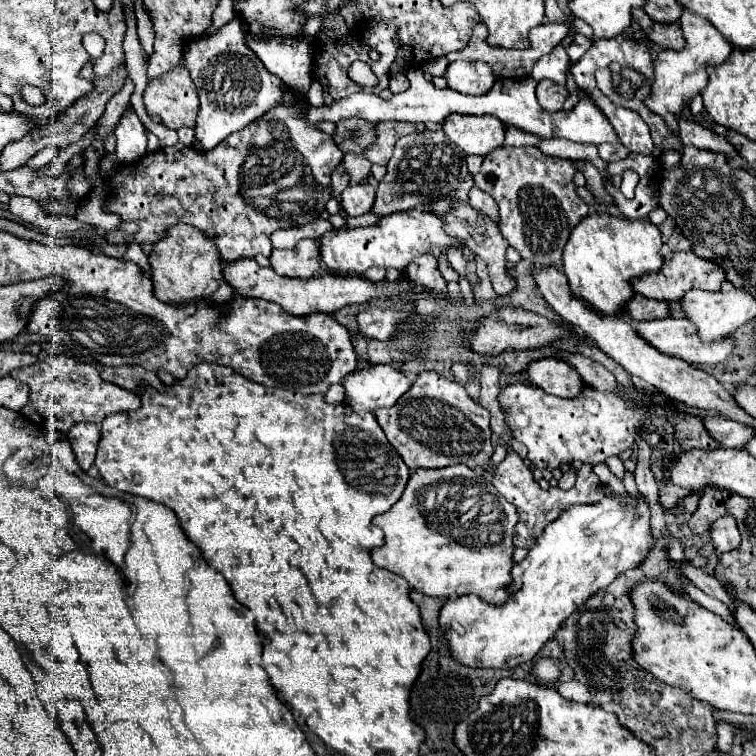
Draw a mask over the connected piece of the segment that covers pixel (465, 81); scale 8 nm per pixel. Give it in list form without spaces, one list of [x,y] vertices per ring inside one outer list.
[[[456,60],[448,64],[444,78],[450,90],[474,96],[488,92],[488,88],[492,88],[496,80],[492,70],[488,70],[484,62],[470,62],[470,60]]]

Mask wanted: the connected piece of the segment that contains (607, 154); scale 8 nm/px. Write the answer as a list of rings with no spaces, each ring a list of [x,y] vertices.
[[[616,142],[616,144],[600,144],[598,152],[600,152],[600,158],[604,162],[620,162],[620,160],[624,160],[628,156],[628,150],[620,142]]]

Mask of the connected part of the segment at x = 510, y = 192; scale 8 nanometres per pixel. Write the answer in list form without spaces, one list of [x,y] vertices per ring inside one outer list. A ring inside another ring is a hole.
[[[504,146],[492,150],[474,182],[488,192],[500,208],[500,232],[518,254],[532,262],[532,266],[554,266],[562,270],[564,246],[570,232],[588,216],[588,204],[576,194],[572,160],[546,156],[536,146]]]

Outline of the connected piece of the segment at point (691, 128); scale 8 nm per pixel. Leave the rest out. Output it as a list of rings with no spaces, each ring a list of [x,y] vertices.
[[[680,120],[680,142],[684,146],[692,144],[696,148],[704,148],[704,150],[712,150],[712,152],[718,152],[718,154],[724,154],[726,158],[736,158],[738,152],[736,148],[724,140],[722,136],[718,136],[716,132],[696,124],[696,122],[690,122],[690,120]]]

